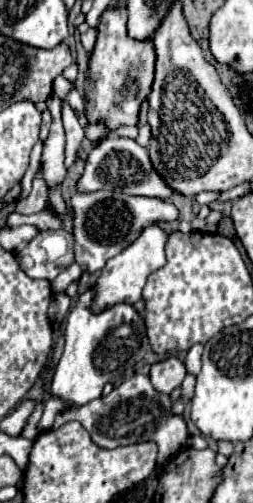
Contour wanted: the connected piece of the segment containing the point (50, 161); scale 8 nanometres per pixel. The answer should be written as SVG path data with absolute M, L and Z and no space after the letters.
M55 93L49 95L47 109L53 115L53 125L51 125L49 137L47 137L45 147L43 147L41 163L43 163L45 181L47 181L49 187L53 187L53 185L59 185L65 179L65 173L67 173L67 169L63 165L65 131L63 131L63 125L61 125L61 99Z

